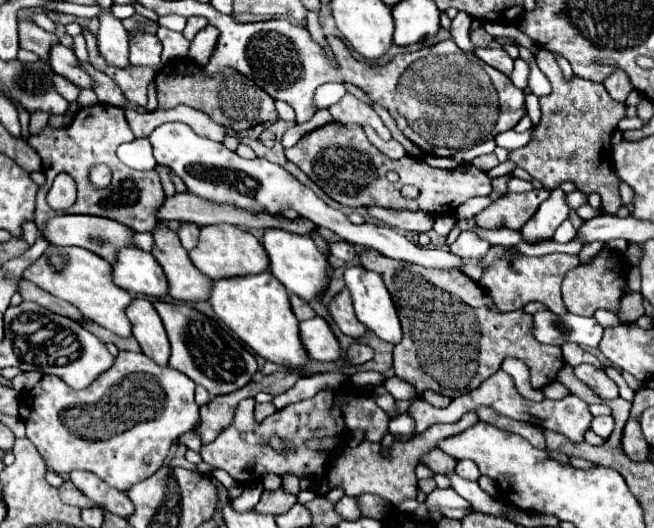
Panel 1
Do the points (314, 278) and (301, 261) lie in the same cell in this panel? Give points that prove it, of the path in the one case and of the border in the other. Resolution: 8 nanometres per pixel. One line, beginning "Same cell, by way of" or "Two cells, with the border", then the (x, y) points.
Same cell, by way of (312, 268)

